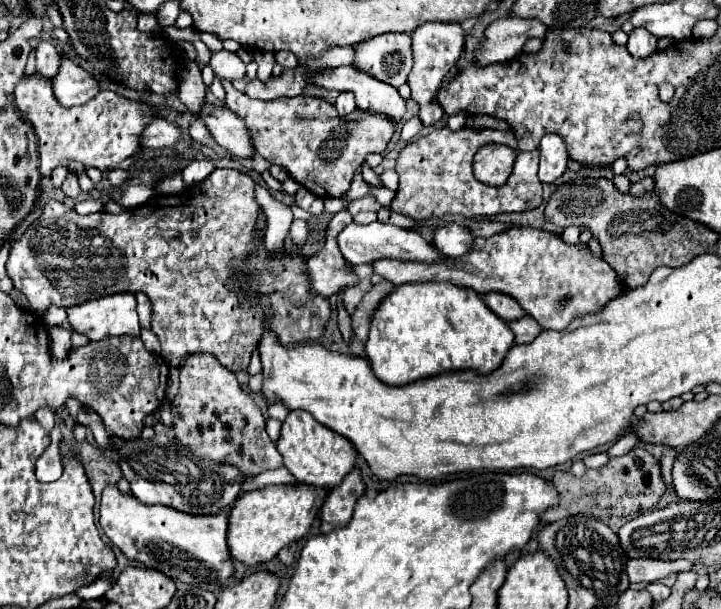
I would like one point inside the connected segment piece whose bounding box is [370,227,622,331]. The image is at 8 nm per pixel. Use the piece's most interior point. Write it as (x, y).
(555, 282)

